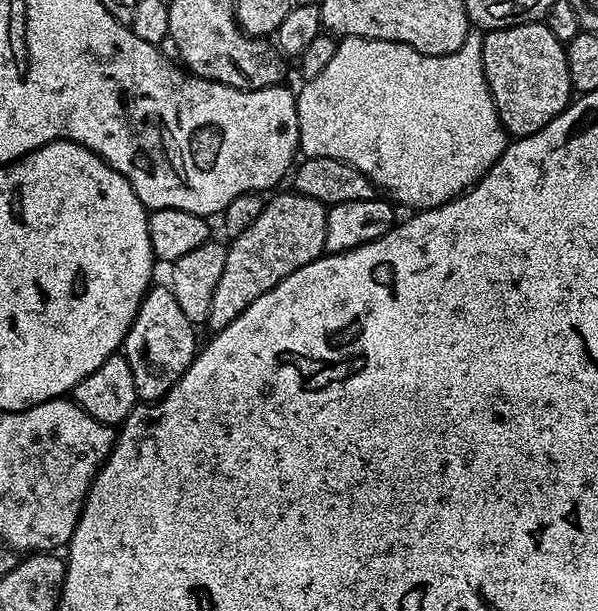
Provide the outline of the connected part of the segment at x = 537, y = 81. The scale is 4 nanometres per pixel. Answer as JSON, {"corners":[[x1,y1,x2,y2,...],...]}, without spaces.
{"corners":[[547,23,515,24,485,31,482,66,488,89,509,137,541,132,573,99,566,46,550,34]]}

